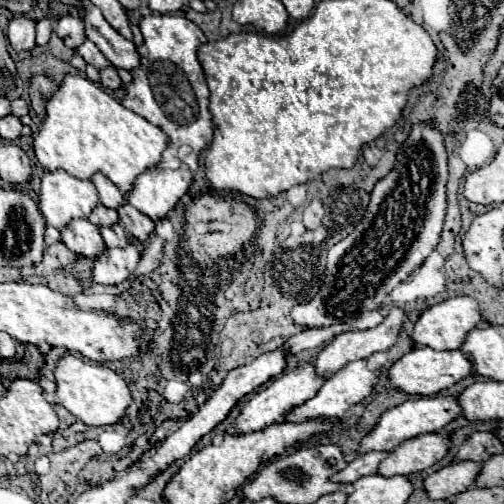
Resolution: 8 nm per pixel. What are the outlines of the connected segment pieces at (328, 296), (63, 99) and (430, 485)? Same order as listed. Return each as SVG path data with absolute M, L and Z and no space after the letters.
M436 120L414 124L396 156L394 168L390 170L388 176L376 182L362 222L354 228L352 234L348 234L342 242L334 244L328 250L326 278L320 292L310 302L296 304L290 310L294 322L302 328L326 328L332 324L346 322L366 310L378 308L400 282L408 280L410 274L422 266L422 262L428 258L428 254L436 248L440 240L444 212L446 212L446 180L448 180L448 150Z
M66 74L58 90L46 98L46 116L34 138L34 152L50 172L62 168L76 178L92 178L94 172L102 172L120 190L130 192L134 178L160 162L166 144L168 138L158 126L124 108L88 78Z
M452 462L442 470L430 474L424 480L424 490L430 500L450 500L452 496L474 486L474 478L480 470L476 462Z

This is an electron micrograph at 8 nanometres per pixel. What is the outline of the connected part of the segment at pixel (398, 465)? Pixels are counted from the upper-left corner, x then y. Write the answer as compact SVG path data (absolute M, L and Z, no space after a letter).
M434 432L410 438L400 446L396 446L392 452L388 452L388 458L380 464L378 474L390 478L390 476L408 476L414 472L422 472L434 466L438 460L442 460L448 448L450 448L450 438L436 436Z

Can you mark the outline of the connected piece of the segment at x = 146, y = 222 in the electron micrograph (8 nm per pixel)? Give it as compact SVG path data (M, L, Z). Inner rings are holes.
M128 200L118 208L118 224L128 232L134 234L134 238L142 238L142 244L146 244L146 240L150 238L152 230L154 230L154 222L142 214L140 210L136 210Z

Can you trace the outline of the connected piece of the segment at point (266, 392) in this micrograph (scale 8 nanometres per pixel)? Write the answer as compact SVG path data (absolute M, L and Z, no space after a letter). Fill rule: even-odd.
M312 362L300 364L296 370L284 372L282 376L278 376L278 378L272 382L272 386L268 386L268 388L256 392L256 394L242 406L242 410L240 410L238 418L234 420L232 430L230 430L228 434L250 434L250 432L256 432L256 430L264 430L264 428L268 428L268 426L274 424L274 422L282 422L286 410L290 410L290 408L294 408L294 406L306 402L308 398L312 398L312 396L318 392L318 388L322 386L322 382L324 382L324 378L318 378L318 374L314 372Z

